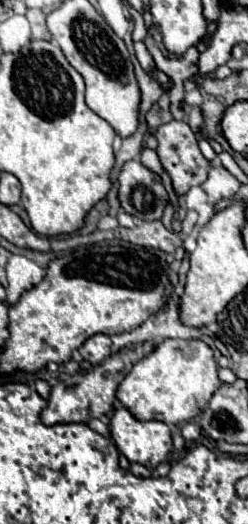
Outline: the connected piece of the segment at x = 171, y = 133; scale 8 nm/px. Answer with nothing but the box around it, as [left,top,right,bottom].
[158,121,210,195]

